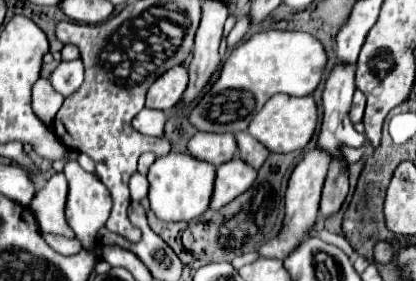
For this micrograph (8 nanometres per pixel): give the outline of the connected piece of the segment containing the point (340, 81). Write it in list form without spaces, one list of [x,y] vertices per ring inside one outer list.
[[[337,63],[327,81],[325,81],[325,89],[323,89],[323,123],[321,123],[321,131],[319,131],[319,147],[325,149],[331,155],[341,155],[339,153],[339,145],[349,145],[349,147],[363,147],[365,145],[365,135],[357,133],[353,129],[353,123],[349,119],[349,107],[351,107],[351,97],[355,91],[355,65],[345,65],[345,63]]]

